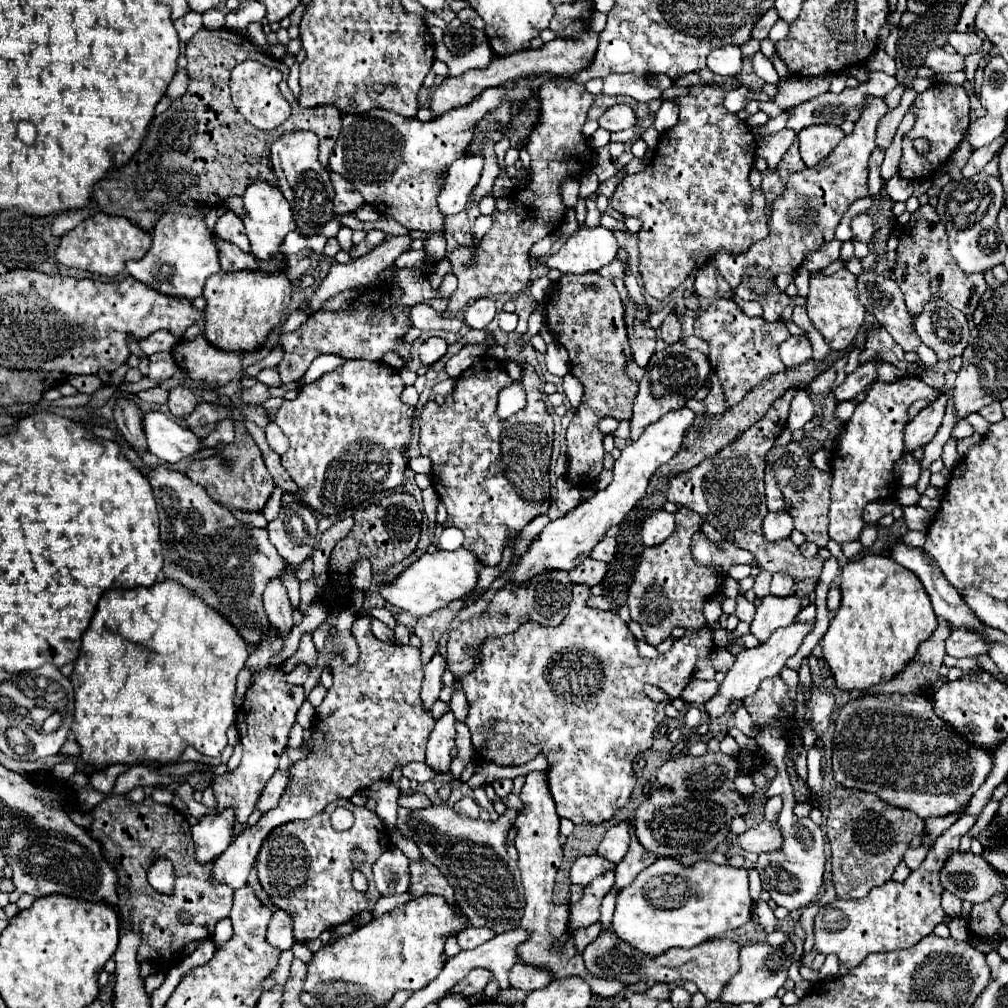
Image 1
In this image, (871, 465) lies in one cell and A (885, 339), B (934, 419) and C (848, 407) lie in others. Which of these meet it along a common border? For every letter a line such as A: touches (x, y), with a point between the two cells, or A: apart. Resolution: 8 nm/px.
A: touches (910, 375)
B: touches (903, 438)
C: touches (851, 414)

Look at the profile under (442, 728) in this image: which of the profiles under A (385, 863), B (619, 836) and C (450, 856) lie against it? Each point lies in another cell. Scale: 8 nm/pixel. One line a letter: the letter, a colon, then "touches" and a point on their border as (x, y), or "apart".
A: apart
B: apart
C: apart

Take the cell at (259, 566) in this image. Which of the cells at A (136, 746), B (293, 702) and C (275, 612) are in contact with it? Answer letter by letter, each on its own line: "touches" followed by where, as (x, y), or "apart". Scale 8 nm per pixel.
A: touches (212, 608)
B: touches (260, 637)
C: touches (263, 602)

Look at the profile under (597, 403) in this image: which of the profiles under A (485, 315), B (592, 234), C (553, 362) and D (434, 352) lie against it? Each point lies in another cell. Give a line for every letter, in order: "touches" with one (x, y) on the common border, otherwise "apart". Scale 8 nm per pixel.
A: apart
B: touches (579, 273)
C: touches (565, 351)
D: apart

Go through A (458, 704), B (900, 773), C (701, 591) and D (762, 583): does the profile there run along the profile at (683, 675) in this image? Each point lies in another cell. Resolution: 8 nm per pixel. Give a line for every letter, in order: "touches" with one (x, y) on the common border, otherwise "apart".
A: touches (466, 699)
B: apart
C: touches (697, 630)
D: apart

